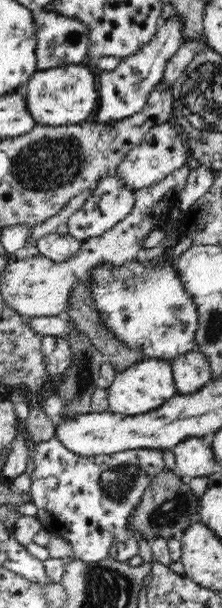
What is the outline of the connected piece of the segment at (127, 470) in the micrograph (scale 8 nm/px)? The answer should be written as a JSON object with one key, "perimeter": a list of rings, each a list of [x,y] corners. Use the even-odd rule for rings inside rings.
{"perimeter":[[[57,438],[39,442],[33,455],[35,469],[30,476],[30,497],[37,507],[36,518],[43,528],[53,535],[68,540],[75,557],[89,564],[107,559],[109,556],[122,562],[137,555],[139,546],[131,530],[127,530],[127,519],[141,501],[143,492],[152,479],[167,469],[165,450],[141,448],[117,452],[111,455],[83,457],[67,450]]]}

